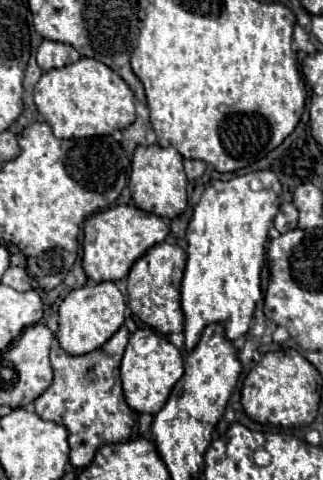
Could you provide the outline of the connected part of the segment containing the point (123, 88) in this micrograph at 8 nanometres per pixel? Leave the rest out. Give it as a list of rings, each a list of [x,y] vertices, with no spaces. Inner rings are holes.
[[[80,58],[76,64],[44,72],[34,88],[34,102],[52,126],[56,138],[106,136],[114,130],[130,126],[136,120],[134,92],[130,86],[118,72],[92,58]]]

